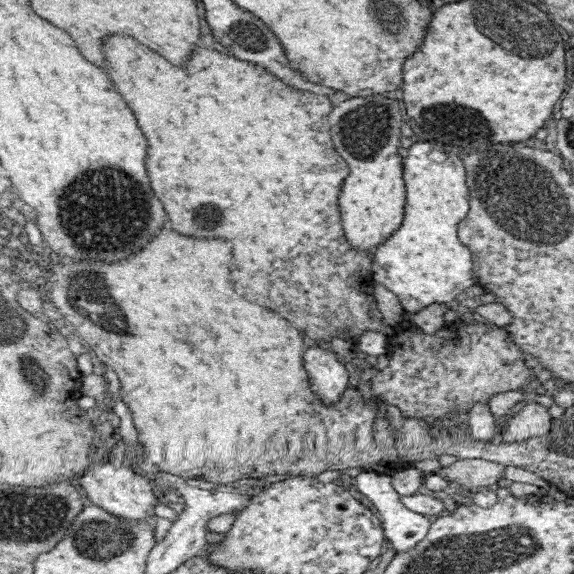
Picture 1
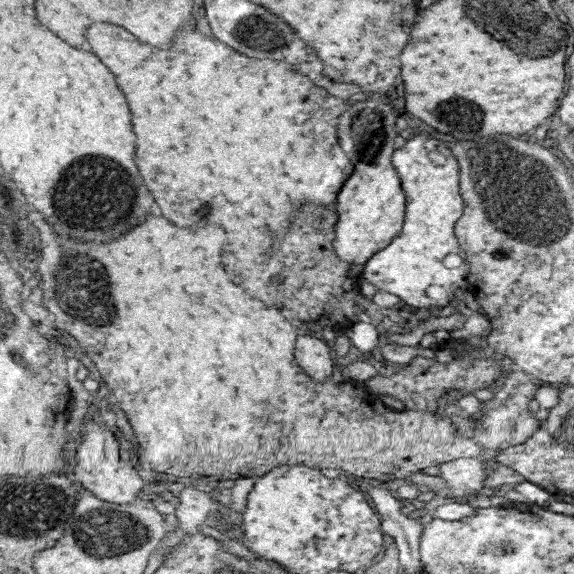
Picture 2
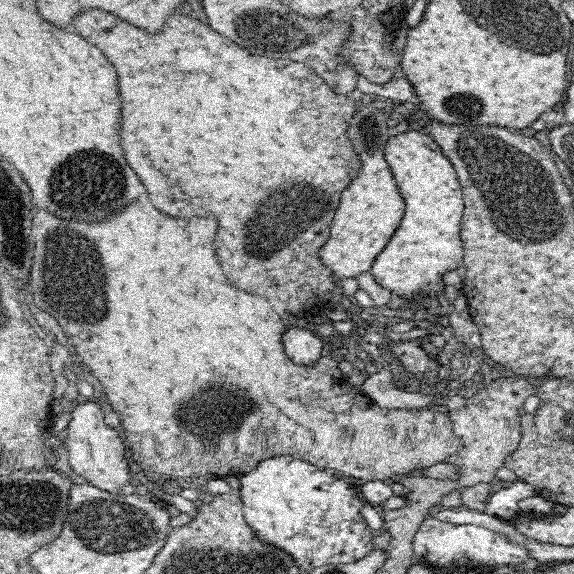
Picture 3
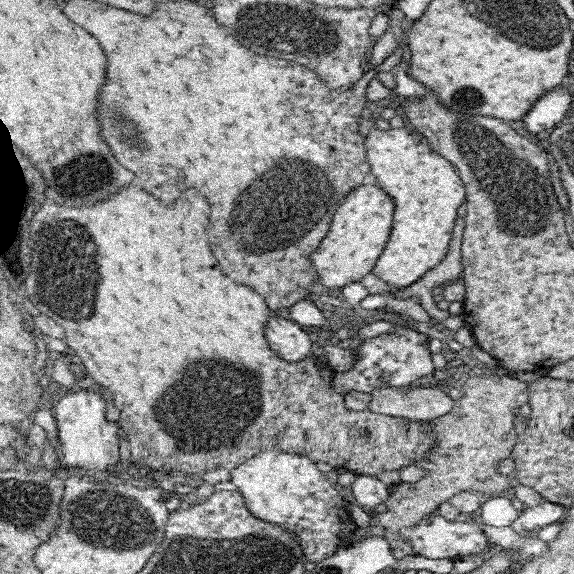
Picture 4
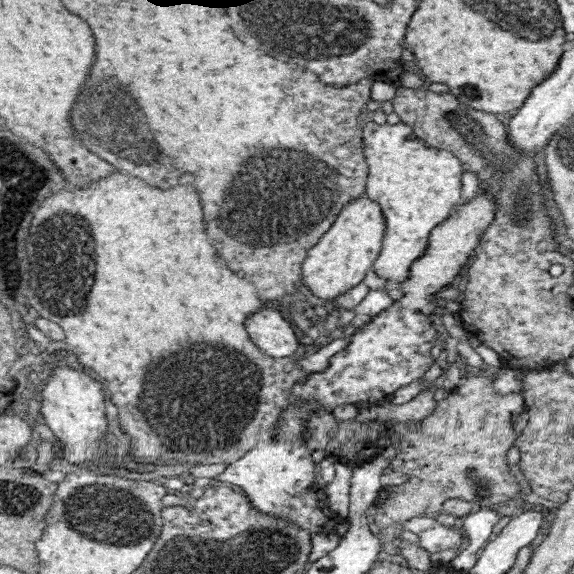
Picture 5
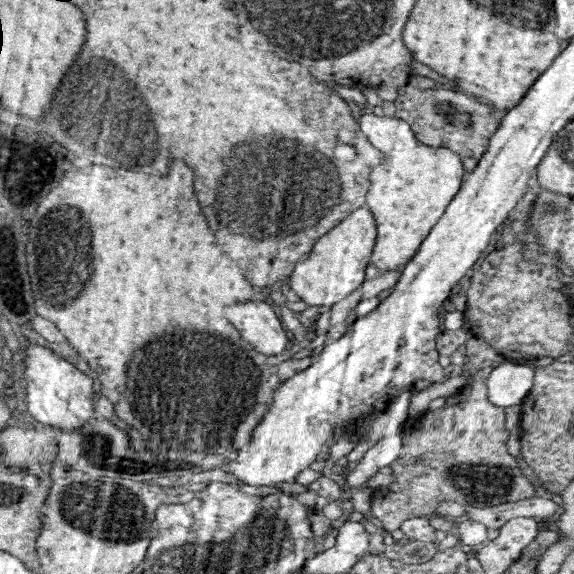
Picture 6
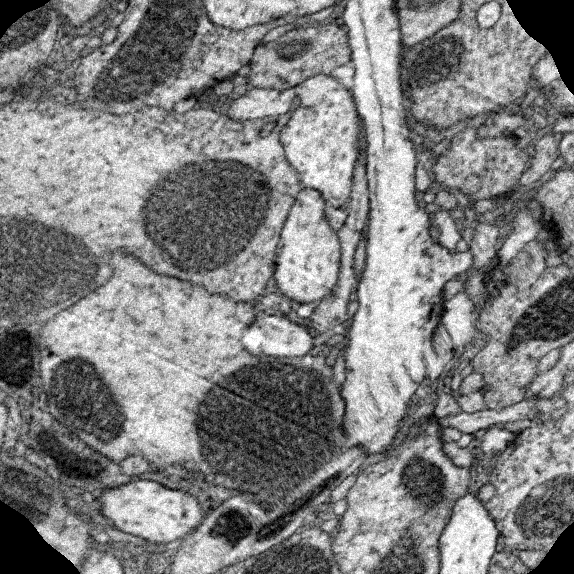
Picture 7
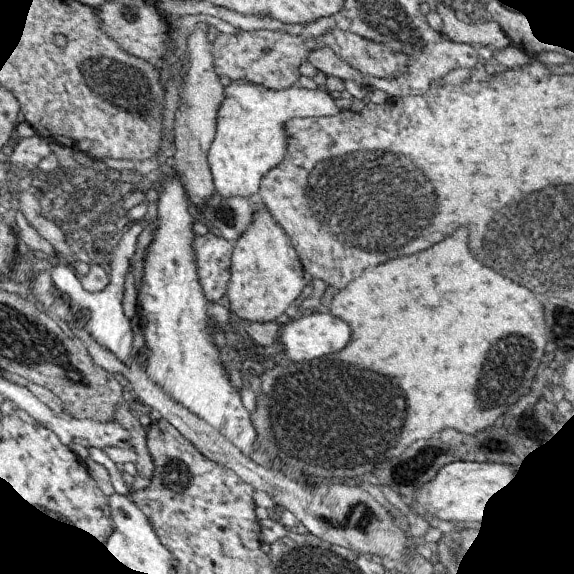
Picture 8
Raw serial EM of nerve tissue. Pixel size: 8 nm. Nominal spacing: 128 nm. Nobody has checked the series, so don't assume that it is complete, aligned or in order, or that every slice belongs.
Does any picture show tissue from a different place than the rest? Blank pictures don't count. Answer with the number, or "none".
none

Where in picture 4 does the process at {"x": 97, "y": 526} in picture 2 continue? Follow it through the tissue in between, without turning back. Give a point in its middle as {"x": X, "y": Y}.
{"x": 108, "y": 534}

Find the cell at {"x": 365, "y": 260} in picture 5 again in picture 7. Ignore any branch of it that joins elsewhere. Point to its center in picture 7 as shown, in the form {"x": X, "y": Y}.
{"x": 307, "y": 268}

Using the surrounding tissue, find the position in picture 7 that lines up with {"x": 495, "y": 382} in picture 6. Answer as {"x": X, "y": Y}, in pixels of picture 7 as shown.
{"x": 508, "y": 228}

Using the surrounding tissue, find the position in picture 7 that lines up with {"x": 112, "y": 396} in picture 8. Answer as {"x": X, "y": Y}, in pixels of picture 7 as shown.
{"x": 472, "y": 377}

